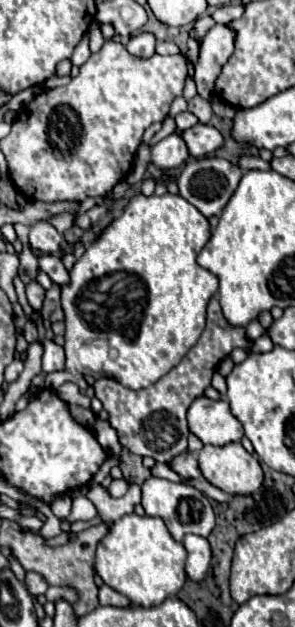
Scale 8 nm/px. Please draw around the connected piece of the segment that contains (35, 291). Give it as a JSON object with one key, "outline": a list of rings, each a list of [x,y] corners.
{"outline":[[[32,280],[32,282],[26,284],[25,294],[32,310],[38,314],[38,320],[40,320],[40,308],[42,308],[42,302],[46,298],[46,290],[38,284],[38,280]]]}

